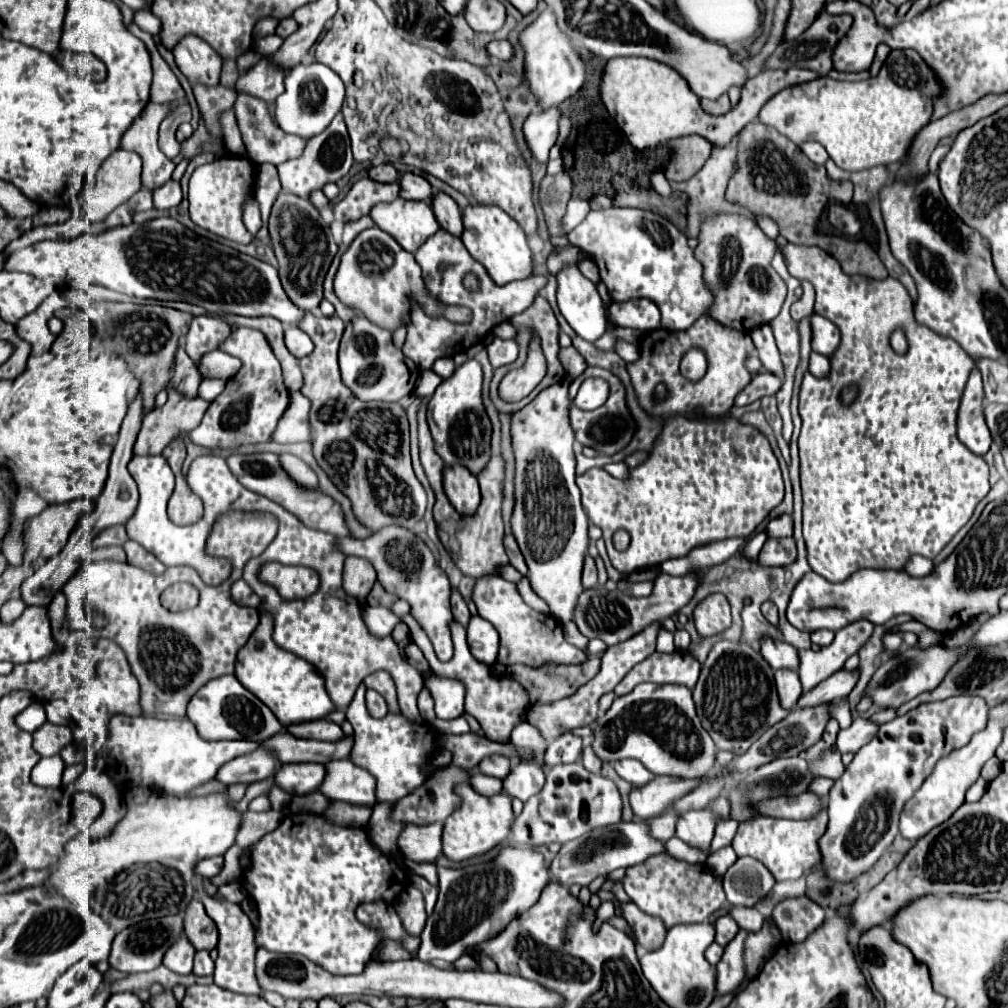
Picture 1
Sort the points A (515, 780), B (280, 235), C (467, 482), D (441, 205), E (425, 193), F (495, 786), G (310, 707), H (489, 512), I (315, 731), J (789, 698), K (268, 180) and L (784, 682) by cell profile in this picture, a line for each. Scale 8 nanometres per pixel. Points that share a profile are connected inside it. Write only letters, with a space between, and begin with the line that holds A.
A
B
C
D
E
F
G
H
I
J L
K

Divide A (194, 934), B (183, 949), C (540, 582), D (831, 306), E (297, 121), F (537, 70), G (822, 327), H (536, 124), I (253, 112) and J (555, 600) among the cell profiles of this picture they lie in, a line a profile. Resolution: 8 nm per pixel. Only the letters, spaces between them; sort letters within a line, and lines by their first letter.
A
B
C J
D
E
F
G
H
I

